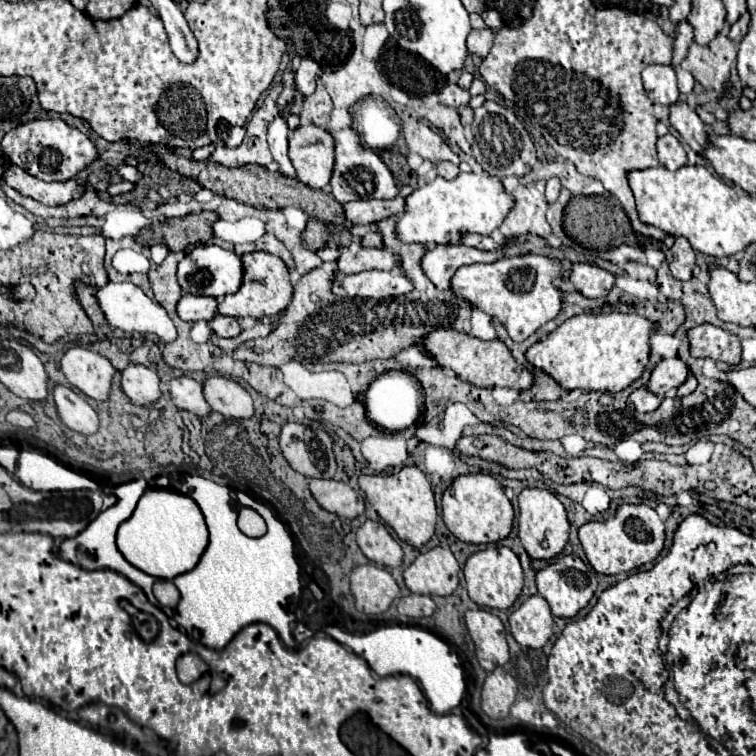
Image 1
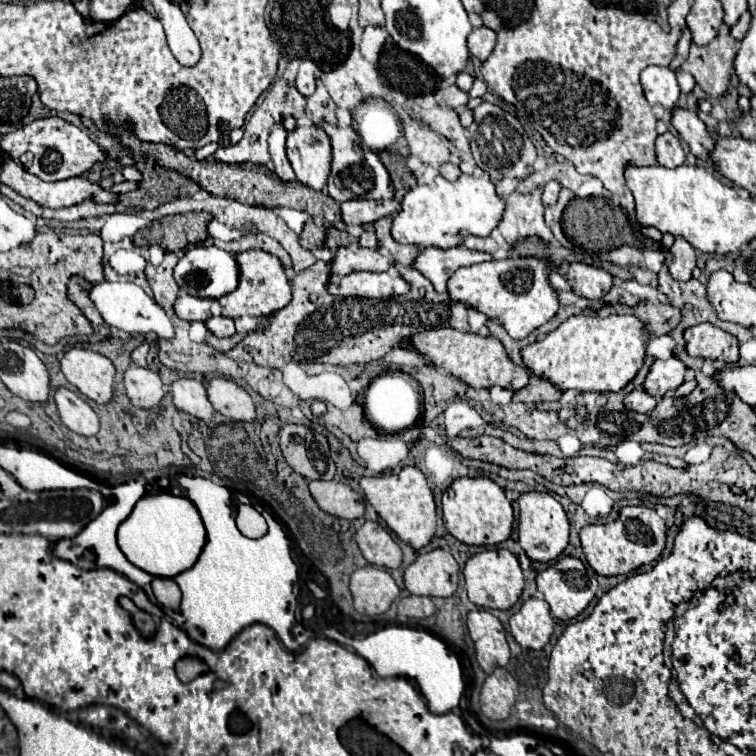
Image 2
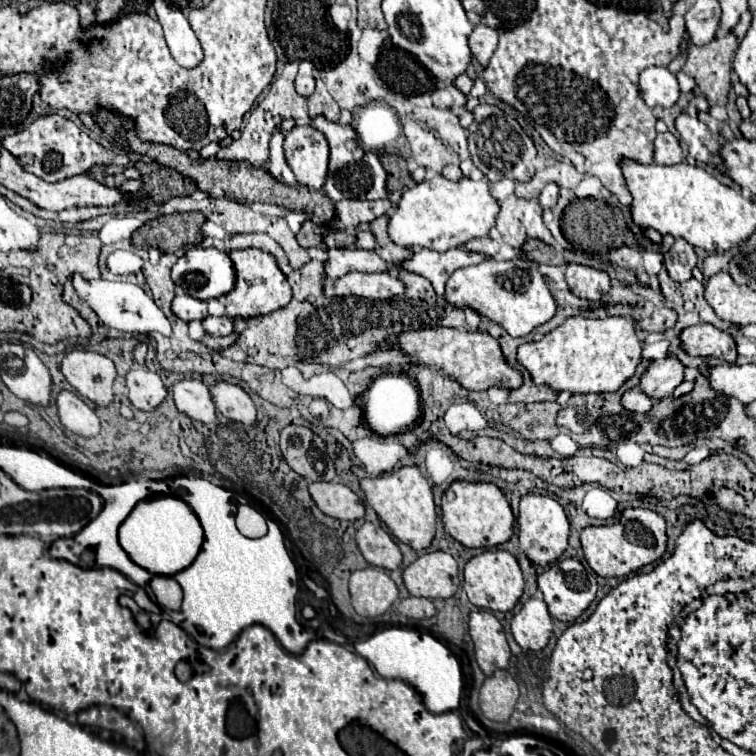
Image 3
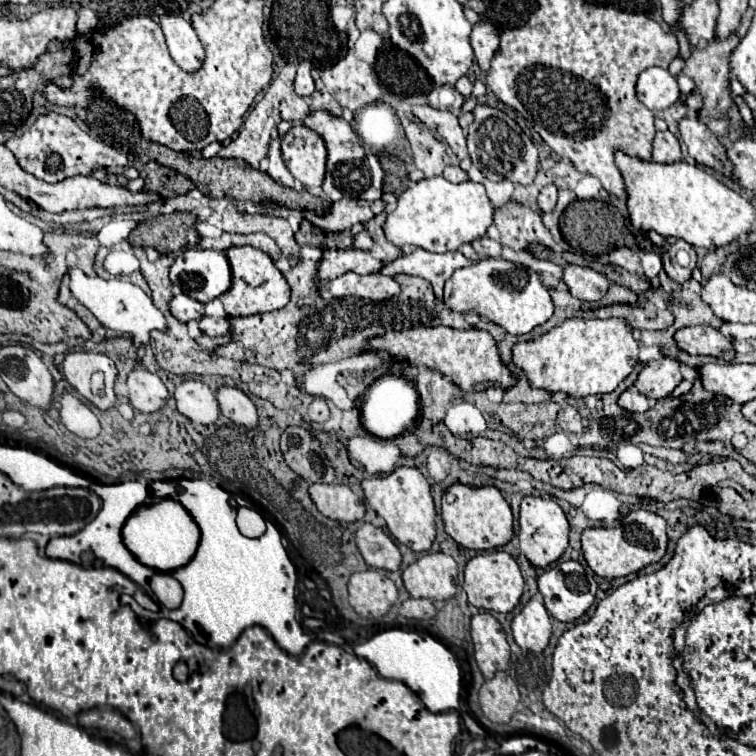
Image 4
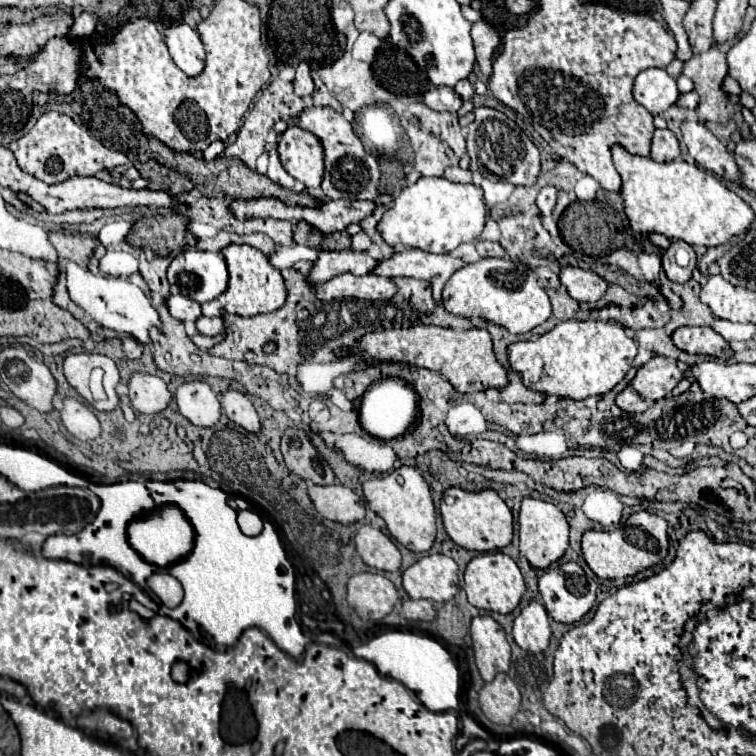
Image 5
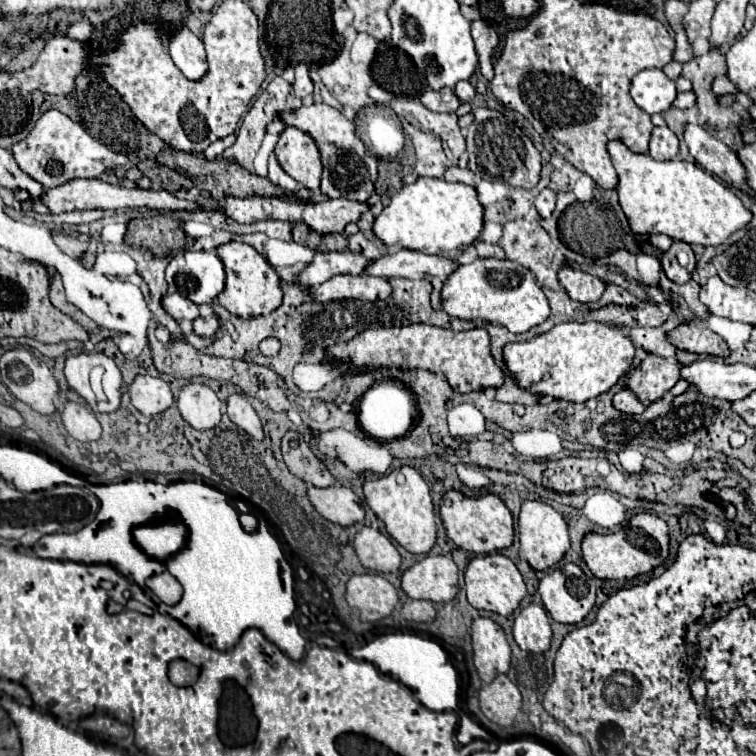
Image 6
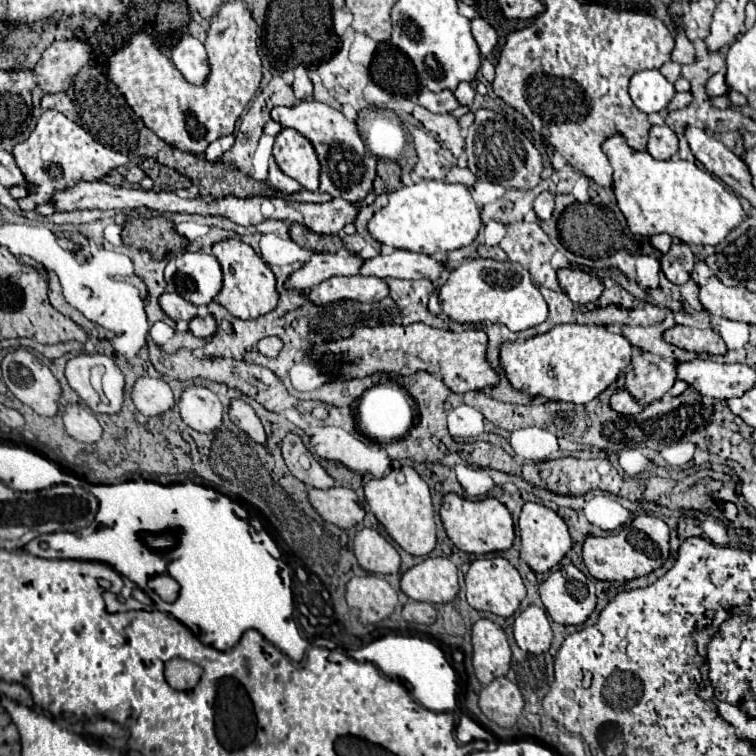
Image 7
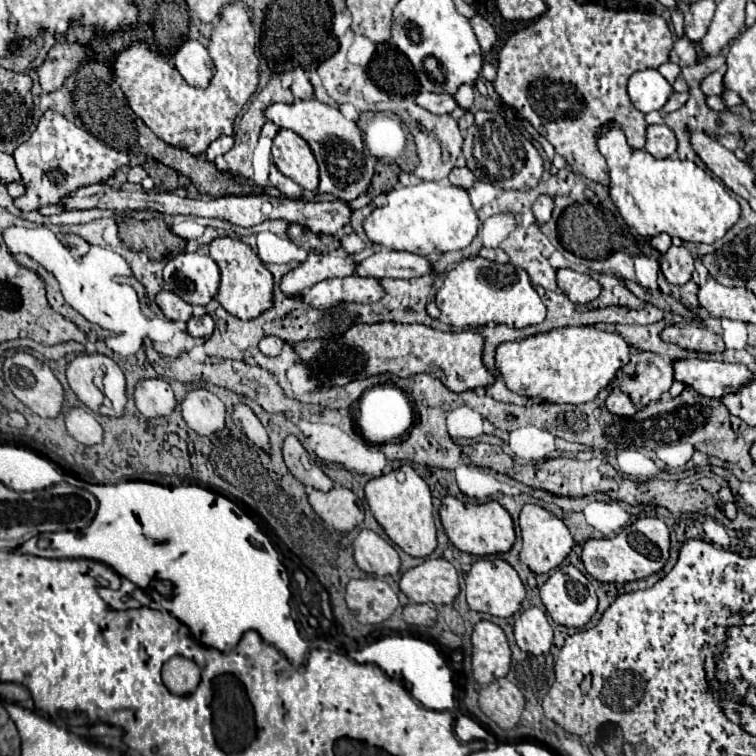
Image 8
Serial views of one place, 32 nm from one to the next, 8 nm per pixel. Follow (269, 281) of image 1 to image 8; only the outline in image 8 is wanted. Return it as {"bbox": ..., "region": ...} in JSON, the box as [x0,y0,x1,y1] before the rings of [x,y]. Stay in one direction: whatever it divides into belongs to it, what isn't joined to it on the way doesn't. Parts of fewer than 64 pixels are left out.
{"bbox":[210,238,274,320],"region":[[[218,238],[210,244],[210,256],[220,266],[220,290],[216,300],[236,318],[252,320],[264,314],[274,304],[274,276],[258,258],[258,254],[238,238]]]}

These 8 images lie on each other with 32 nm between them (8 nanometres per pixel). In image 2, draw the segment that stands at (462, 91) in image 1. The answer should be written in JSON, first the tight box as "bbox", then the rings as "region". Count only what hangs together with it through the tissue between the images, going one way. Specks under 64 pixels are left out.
{"bbox":[436,84,468,108],"region":[[[456,84],[444,86],[436,92],[436,102],[440,106],[448,106],[448,108],[458,108],[458,106],[466,106],[468,104],[468,92],[460,90]]]}

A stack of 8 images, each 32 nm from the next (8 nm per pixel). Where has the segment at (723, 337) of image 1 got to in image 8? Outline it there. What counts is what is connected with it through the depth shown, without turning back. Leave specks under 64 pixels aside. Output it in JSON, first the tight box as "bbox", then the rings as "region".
{"bbox":[662,324,724,354],"region":[[[674,324],[668,326],[666,330],[662,330],[662,340],[664,342],[672,342],[684,350],[692,350],[692,352],[708,352],[708,354],[716,354],[716,352],[724,352],[724,342],[722,338],[708,330],[708,328],[700,328],[700,326],[688,326],[688,324]]]}

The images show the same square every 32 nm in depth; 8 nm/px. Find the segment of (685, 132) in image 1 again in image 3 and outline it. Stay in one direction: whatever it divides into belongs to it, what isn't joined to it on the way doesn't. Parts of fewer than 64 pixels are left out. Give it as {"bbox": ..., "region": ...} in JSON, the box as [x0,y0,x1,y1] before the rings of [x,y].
{"bbox":[676,112,720,168],"region":[[[682,112],[676,122],[676,130],[680,132],[682,140],[688,144],[690,156],[694,156],[698,162],[714,164],[720,168],[720,158],[718,158],[718,140],[714,140],[712,132],[706,128],[704,122],[698,120],[696,114]]]}

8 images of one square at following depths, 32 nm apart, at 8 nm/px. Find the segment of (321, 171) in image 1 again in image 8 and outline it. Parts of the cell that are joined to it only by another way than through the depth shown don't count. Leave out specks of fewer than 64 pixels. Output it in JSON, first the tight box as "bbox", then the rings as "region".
{"bbox":[272,130,318,190],"region":[[[280,130],[272,144],[272,160],[276,168],[298,182],[304,190],[318,190],[318,164],[312,156],[312,148],[302,136],[292,130]]]}

